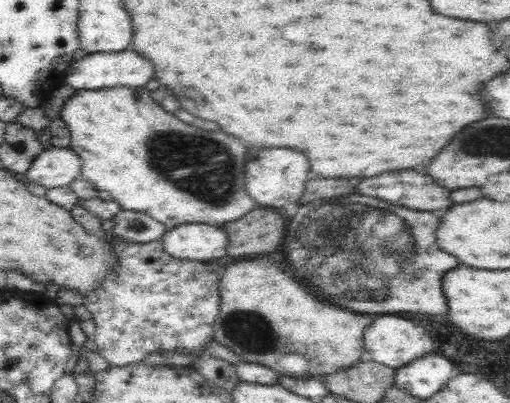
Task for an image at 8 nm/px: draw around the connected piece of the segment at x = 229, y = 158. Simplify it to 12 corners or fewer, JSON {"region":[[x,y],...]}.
{"region":[[145,86],[59,112],[78,176],[171,229],[254,209],[247,146]]}

